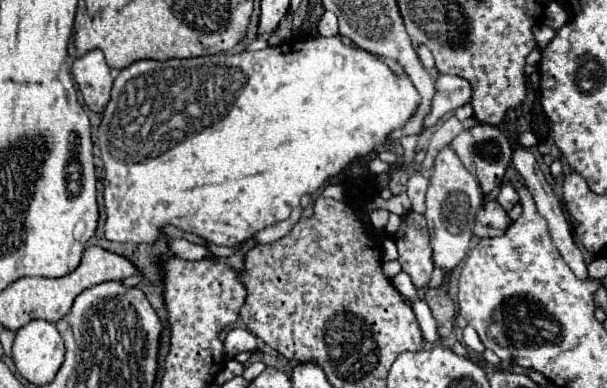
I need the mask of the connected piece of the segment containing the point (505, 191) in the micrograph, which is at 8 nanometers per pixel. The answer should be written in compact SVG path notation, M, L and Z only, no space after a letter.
M503 184L501 190L499 190L499 196L497 196L497 202L505 208L505 210L511 210L515 204L517 204L519 196L517 196L517 190L511 186L511 184Z

